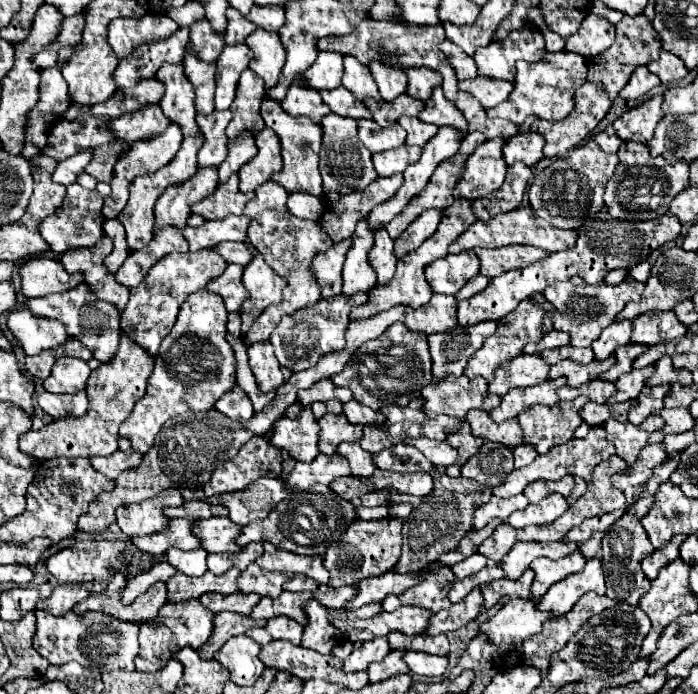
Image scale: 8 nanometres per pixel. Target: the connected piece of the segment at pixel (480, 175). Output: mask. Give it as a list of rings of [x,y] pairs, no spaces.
[[[493,138],[483,142],[467,160],[463,180],[455,186],[455,198],[477,200],[493,194],[505,180],[505,160],[501,154],[505,140]]]

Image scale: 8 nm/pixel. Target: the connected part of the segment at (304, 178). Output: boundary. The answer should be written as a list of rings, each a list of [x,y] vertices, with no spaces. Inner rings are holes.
[[[263,98],[261,116],[265,126],[271,128],[281,142],[283,154],[283,168],[273,176],[277,184],[281,184],[287,192],[307,192],[313,196],[321,196],[321,174],[319,174],[319,146],[321,146],[321,126],[307,118],[293,118],[289,116],[279,102]]]

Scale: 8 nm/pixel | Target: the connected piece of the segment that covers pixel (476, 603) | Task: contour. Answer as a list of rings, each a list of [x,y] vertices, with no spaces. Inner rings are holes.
[[[473,588],[471,594],[467,596],[467,600],[463,600],[463,604],[453,604],[449,610],[433,614],[429,620],[429,626],[425,628],[423,634],[437,636],[437,634],[447,634],[451,630],[463,628],[467,622],[477,618],[477,614],[481,612],[481,604],[483,604],[481,590]]]

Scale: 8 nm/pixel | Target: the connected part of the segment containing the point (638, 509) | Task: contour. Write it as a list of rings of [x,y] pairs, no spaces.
[[[675,454],[675,460],[669,460],[669,462],[659,464],[659,466],[653,470],[651,478],[645,482],[645,492],[639,496],[639,500],[635,500],[635,502],[627,508],[627,512],[625,512],[621,518],[617,518],[617,520],[605,530],[605,534],[603,534],[603,540],[601,540],[601,552],[603,552],[601,562],[603,562],[605,584],[607,584],[607,596],[609,596],[611,600],[617,600],[617,602],[621,602],[621,604],[625,602],[625,604],[629,604],[629,606],[637,606],[637,602],[641,600],[641,596],[643,596],[643,594],[647,592],[647,588],[651,586],[651,582],[643,576],[641,560],[643,560],[647,554],[651,554],[655,548],[653,548],[653,544],[647,540],[647,534],[643,532],[643,526],[639,524],[639,520],[641,520],[641,516],[647,514],[647,508],[651,506],[651,500],[653,500],[659,484],[663,484],[663,482],[669,480],[669,476],[671,476],[671,472],[677,468],[677,464],[679,464],[679,454]]]

